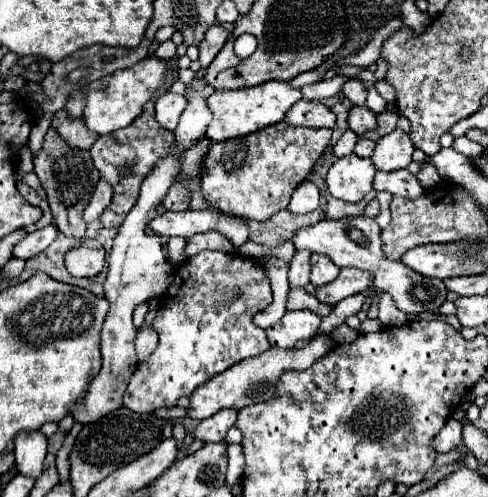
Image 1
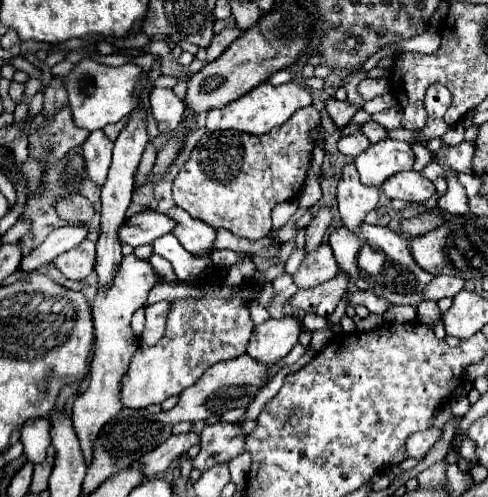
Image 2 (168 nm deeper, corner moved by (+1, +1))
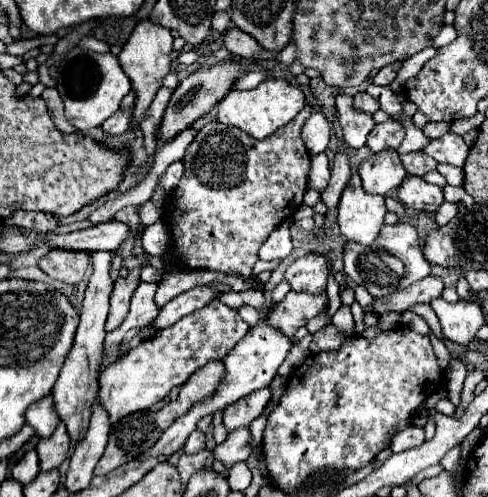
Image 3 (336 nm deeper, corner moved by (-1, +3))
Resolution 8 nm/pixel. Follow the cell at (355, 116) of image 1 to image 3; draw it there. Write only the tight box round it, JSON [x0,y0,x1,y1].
[366,118,406,152]

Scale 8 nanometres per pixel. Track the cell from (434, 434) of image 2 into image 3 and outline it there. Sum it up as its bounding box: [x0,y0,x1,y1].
[390,424,424,452]

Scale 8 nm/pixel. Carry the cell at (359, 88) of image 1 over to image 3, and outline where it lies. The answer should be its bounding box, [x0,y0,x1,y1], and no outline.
[372,62,402,86]

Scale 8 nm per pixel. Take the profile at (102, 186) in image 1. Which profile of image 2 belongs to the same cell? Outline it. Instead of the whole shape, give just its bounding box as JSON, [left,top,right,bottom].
[82,130,114,188]

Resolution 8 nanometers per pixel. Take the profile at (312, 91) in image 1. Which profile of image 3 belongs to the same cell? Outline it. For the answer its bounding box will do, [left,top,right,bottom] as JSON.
[434,26,458,48]

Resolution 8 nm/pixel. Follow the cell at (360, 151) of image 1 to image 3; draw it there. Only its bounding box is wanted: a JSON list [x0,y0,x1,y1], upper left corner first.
[336,94,376,148]

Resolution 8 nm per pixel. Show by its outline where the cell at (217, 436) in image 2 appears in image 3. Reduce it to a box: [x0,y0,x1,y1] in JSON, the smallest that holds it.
[224,388,270,430]

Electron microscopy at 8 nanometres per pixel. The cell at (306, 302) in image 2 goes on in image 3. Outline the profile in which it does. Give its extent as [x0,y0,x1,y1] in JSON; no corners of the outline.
[266,292,328,338]

